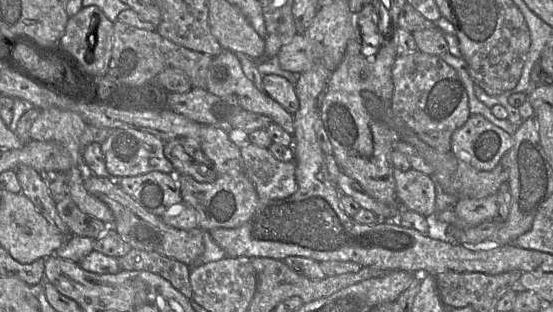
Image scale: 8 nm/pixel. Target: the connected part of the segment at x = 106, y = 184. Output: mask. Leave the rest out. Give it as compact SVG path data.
M87 174L84 179L85 189L108 205L114 214L112 227L132 248L156 252L168 258L178 260L187 266L192 265L205 250L200 228L191 230L176 229L165 224L159 216L149 213L131 196L125 193L116 180L111 177L97 177Z

